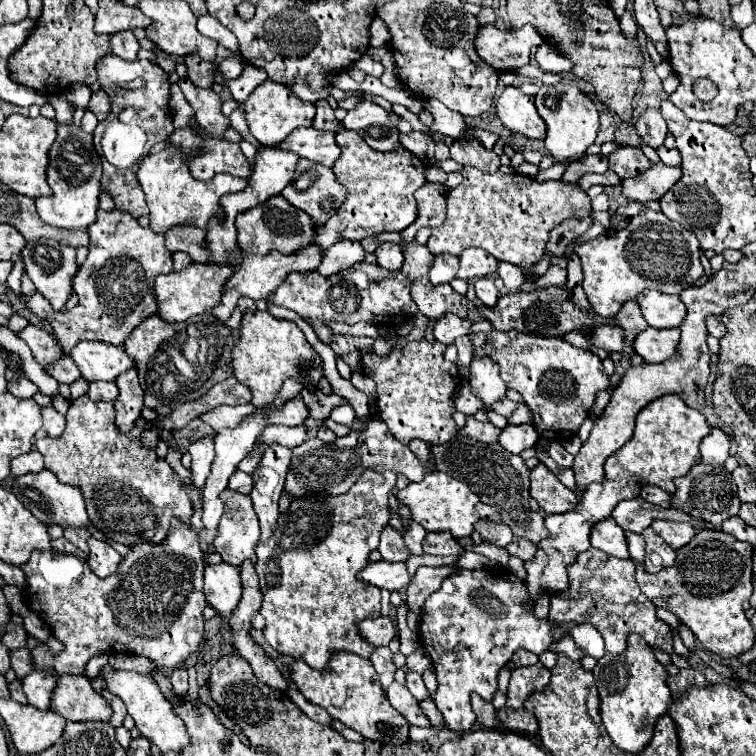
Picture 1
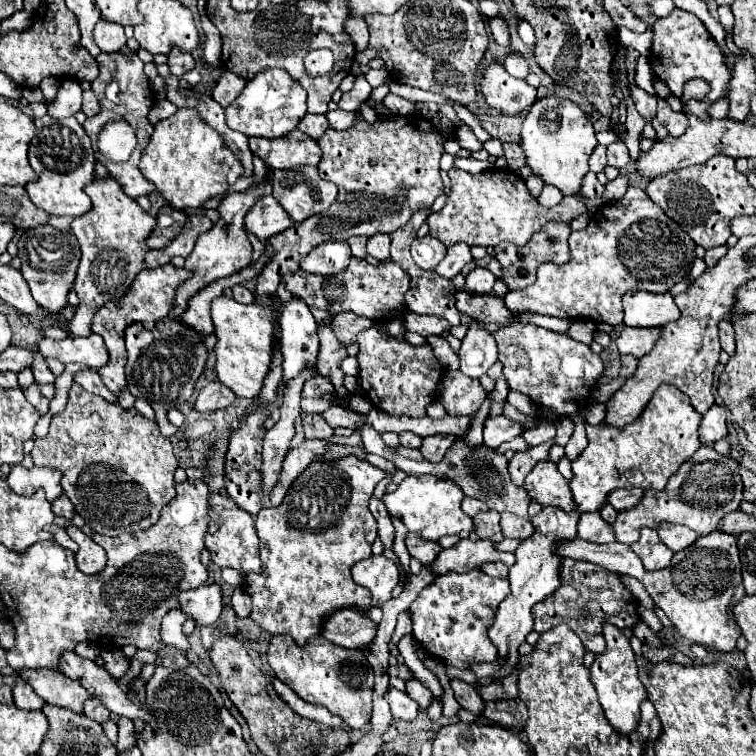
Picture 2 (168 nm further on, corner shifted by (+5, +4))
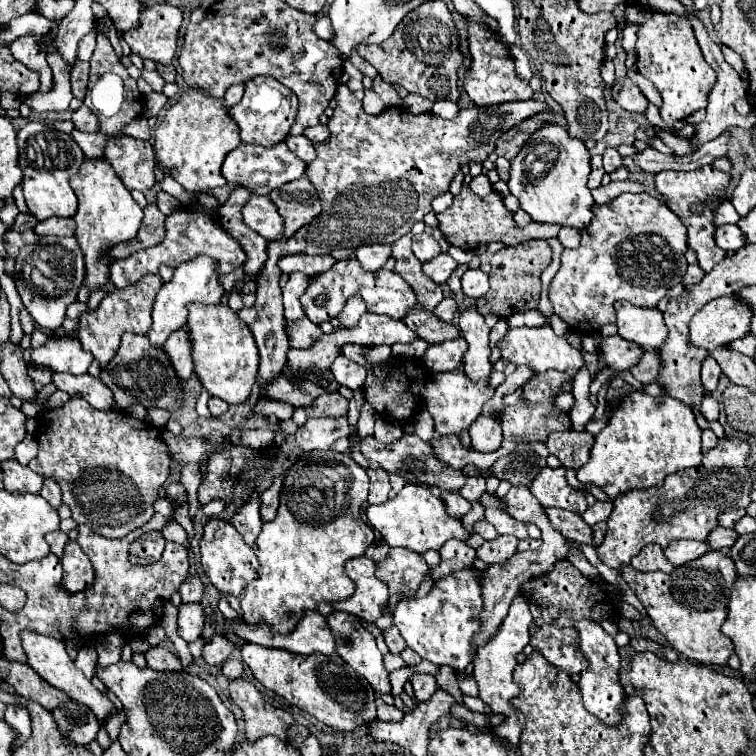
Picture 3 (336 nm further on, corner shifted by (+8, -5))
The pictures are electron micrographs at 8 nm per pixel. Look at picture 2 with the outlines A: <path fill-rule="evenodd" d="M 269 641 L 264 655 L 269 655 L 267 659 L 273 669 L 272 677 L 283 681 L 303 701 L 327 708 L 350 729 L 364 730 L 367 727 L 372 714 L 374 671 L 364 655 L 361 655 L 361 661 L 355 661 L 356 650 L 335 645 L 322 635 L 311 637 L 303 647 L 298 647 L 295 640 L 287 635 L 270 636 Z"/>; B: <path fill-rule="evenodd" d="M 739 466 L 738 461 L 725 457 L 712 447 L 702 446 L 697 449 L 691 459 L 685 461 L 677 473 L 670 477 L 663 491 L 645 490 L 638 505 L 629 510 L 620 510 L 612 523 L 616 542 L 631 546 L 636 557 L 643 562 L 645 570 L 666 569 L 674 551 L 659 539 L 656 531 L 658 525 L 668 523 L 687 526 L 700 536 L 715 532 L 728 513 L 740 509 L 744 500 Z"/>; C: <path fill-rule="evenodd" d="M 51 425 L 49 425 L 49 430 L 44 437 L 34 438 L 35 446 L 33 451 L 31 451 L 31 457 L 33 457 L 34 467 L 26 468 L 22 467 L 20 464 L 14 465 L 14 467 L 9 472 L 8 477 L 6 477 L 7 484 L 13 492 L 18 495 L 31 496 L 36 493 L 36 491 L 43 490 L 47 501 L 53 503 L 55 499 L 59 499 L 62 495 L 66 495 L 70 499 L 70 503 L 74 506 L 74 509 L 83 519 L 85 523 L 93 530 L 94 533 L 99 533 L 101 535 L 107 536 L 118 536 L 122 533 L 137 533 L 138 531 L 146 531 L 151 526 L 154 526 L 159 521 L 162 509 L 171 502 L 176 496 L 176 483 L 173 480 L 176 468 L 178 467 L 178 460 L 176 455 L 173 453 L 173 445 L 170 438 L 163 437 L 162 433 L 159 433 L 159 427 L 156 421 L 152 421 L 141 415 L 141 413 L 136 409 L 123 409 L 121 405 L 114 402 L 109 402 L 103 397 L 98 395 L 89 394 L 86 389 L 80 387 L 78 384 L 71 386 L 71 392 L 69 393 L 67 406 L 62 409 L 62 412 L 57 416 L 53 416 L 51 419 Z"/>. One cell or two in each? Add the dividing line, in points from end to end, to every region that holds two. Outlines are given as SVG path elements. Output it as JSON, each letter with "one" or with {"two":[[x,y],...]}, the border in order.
{"A":"one","B":{"two":[[655,528],[643,527],[632,546]]},"C":{"two":[[34,466],[56,468],[61,474],[64,493]]}}

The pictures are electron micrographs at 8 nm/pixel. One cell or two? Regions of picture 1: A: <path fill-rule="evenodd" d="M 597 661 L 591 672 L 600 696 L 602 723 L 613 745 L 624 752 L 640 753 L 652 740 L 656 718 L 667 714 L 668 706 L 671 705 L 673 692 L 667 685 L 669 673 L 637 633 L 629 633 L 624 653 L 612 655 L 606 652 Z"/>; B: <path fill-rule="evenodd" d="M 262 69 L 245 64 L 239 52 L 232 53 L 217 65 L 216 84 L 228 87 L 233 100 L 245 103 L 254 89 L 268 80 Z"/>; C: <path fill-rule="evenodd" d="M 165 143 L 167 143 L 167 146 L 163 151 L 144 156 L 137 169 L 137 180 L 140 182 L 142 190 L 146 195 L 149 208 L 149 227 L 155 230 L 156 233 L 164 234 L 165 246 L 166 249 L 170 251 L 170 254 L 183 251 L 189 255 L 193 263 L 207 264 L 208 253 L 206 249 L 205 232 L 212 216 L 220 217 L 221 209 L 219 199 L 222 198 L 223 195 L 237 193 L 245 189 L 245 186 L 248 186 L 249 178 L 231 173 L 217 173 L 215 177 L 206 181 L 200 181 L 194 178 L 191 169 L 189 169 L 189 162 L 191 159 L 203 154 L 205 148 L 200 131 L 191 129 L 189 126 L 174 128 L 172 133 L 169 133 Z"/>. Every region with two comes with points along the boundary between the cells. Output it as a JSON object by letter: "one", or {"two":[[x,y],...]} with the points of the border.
{"A":"one","B":{"two":[[245,64],[236,78],[228,79],[217,70]]},"C":{"two":[[205,231],[200,226],[179,223],[163,233]]}}

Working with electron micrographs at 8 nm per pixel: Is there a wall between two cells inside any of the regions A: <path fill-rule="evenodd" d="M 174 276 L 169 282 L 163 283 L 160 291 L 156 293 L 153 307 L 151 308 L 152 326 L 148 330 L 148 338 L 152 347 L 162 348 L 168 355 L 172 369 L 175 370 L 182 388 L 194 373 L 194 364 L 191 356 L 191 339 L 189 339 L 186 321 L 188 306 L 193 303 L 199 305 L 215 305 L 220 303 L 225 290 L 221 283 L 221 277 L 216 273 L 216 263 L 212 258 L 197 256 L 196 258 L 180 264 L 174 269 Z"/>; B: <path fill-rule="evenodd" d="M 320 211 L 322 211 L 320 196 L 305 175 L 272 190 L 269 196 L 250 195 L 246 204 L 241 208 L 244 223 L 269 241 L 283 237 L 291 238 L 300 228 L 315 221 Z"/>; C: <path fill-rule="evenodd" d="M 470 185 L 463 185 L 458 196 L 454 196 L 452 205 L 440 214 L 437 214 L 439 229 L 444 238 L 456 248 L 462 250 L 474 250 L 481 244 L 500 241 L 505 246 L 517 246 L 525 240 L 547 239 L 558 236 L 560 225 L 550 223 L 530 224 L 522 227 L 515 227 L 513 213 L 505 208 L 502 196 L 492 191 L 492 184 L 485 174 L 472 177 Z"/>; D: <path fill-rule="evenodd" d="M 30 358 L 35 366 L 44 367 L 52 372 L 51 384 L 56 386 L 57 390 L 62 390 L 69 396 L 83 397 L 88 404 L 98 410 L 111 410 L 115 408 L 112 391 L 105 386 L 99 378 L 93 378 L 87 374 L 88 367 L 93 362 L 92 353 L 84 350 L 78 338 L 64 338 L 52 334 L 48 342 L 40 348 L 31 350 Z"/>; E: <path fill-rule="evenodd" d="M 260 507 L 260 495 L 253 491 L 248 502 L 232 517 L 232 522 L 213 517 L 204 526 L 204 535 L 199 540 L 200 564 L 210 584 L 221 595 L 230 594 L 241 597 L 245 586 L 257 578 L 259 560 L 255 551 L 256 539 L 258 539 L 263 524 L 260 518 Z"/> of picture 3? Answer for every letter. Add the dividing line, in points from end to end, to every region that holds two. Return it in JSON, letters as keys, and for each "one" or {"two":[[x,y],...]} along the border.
{"A":{"two":[[184,326],[182,325],[177,328],[163,342],[162,346]]},"B":{"two":[[269,196],[282,219],[283,236]]},"C":{"two":[[470,185],[469,187],[478,196],[484,196],[490,191],[492,192]]},"D":{"two":[[52,372],[69,373],[86,374]]},"E":{"two":[[231,522],[231,525],[243,540],[254,549]]}}

